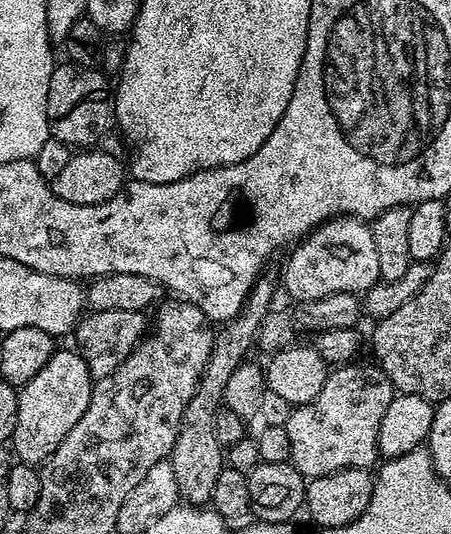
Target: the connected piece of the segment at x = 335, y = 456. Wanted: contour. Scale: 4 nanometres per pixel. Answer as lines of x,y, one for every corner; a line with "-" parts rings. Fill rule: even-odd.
352,361
328,370
325,387
313,403
306,403
294,408
287,422
289,433
289,453
291,466
295,467
307,479
316,479
346,467
370,468
371,462
379,455
379,430
381,417
385,417
385,409
389,409
389,401
393,398
391,382
387,374
378,367
361,367
361,363

